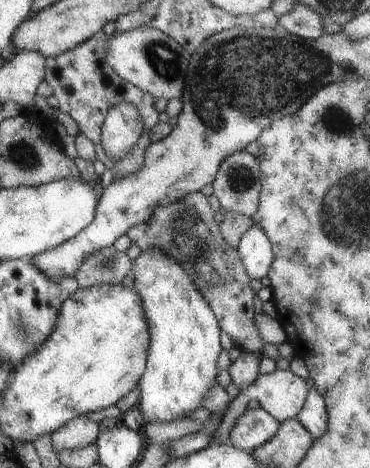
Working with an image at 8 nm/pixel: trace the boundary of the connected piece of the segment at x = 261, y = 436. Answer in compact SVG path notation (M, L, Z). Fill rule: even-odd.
M246 408L230 430L231 445L236 449L251 452L272 439L280 429L280 424L265 409Z

